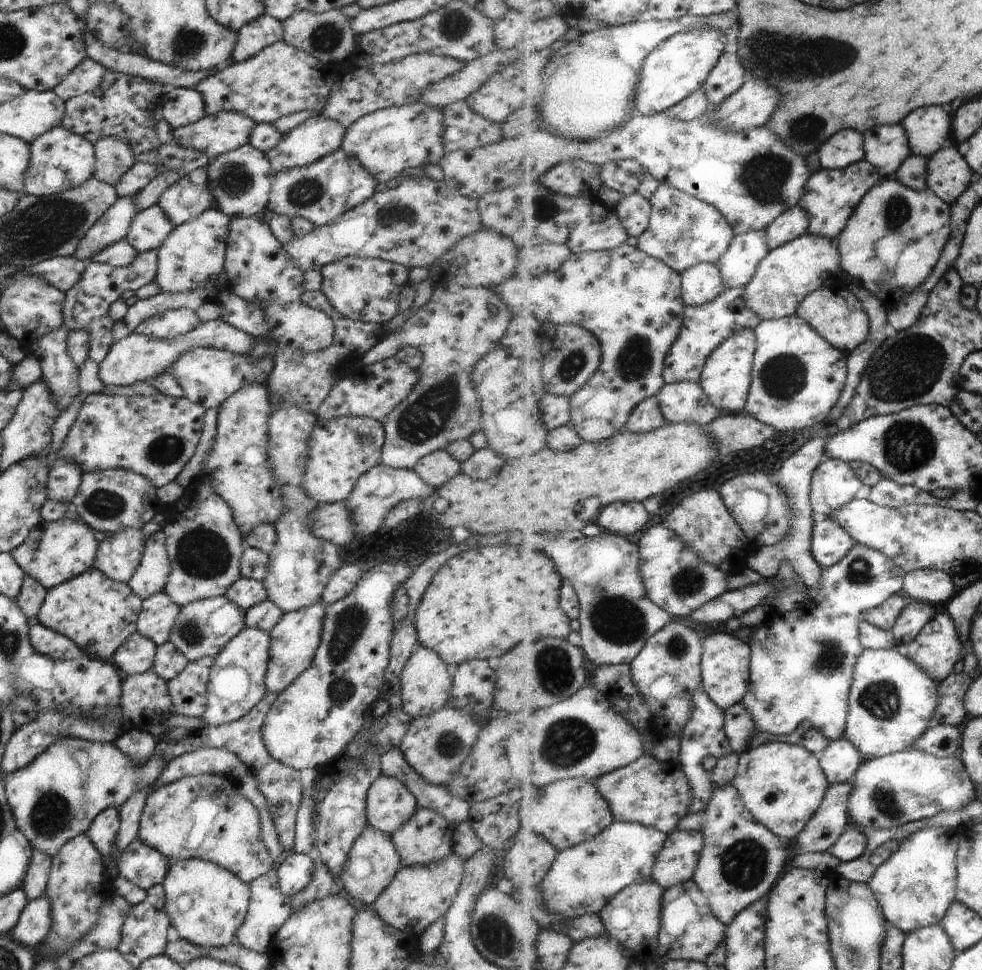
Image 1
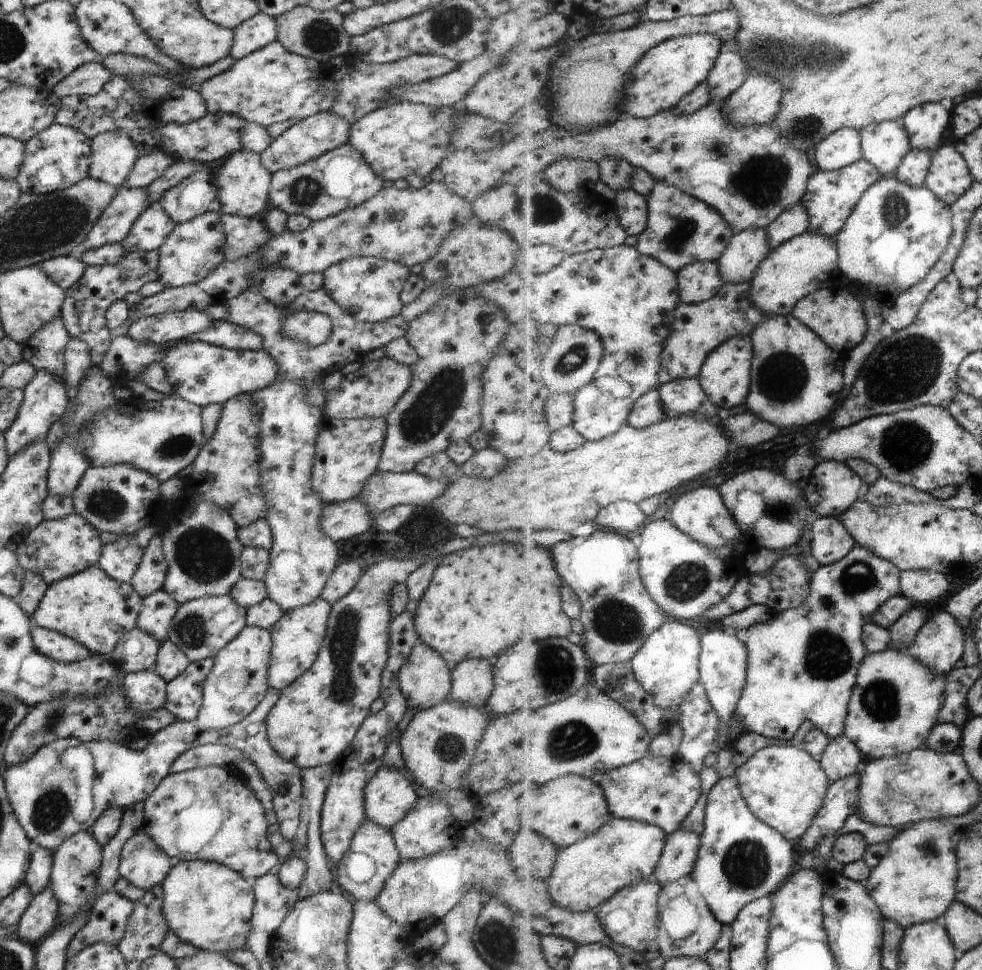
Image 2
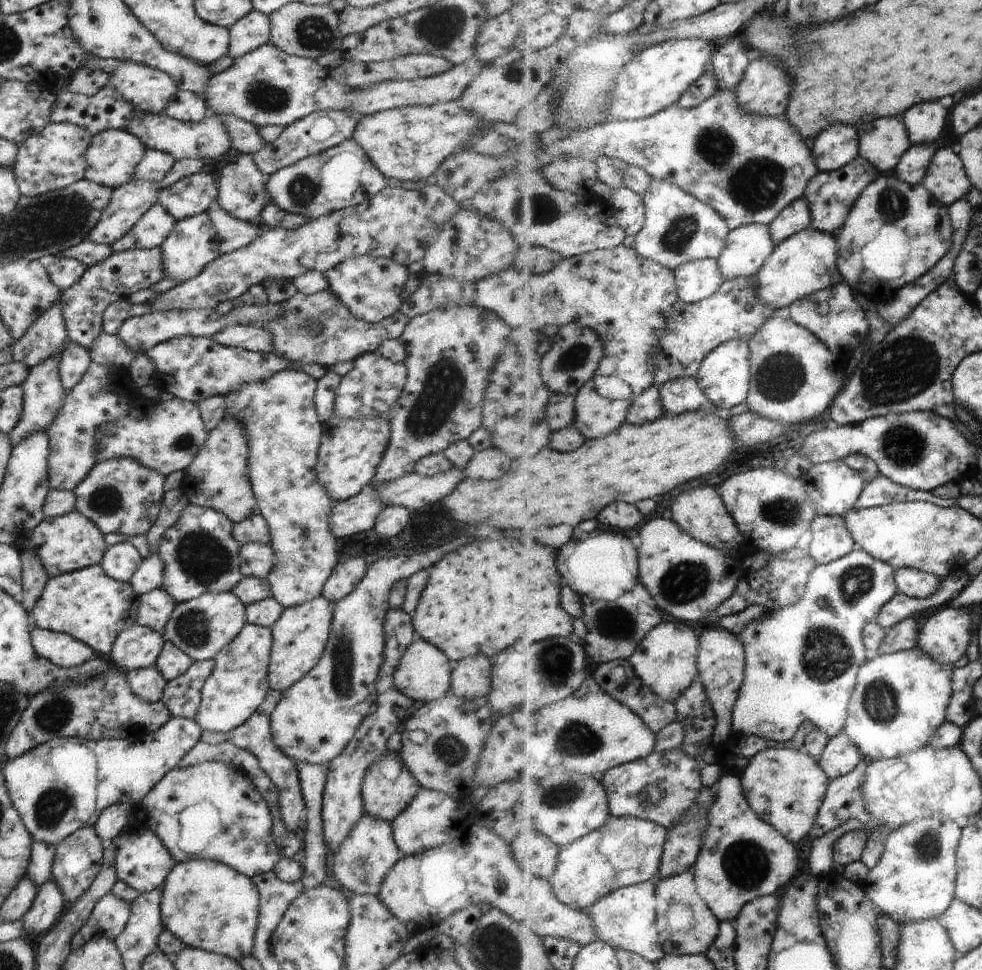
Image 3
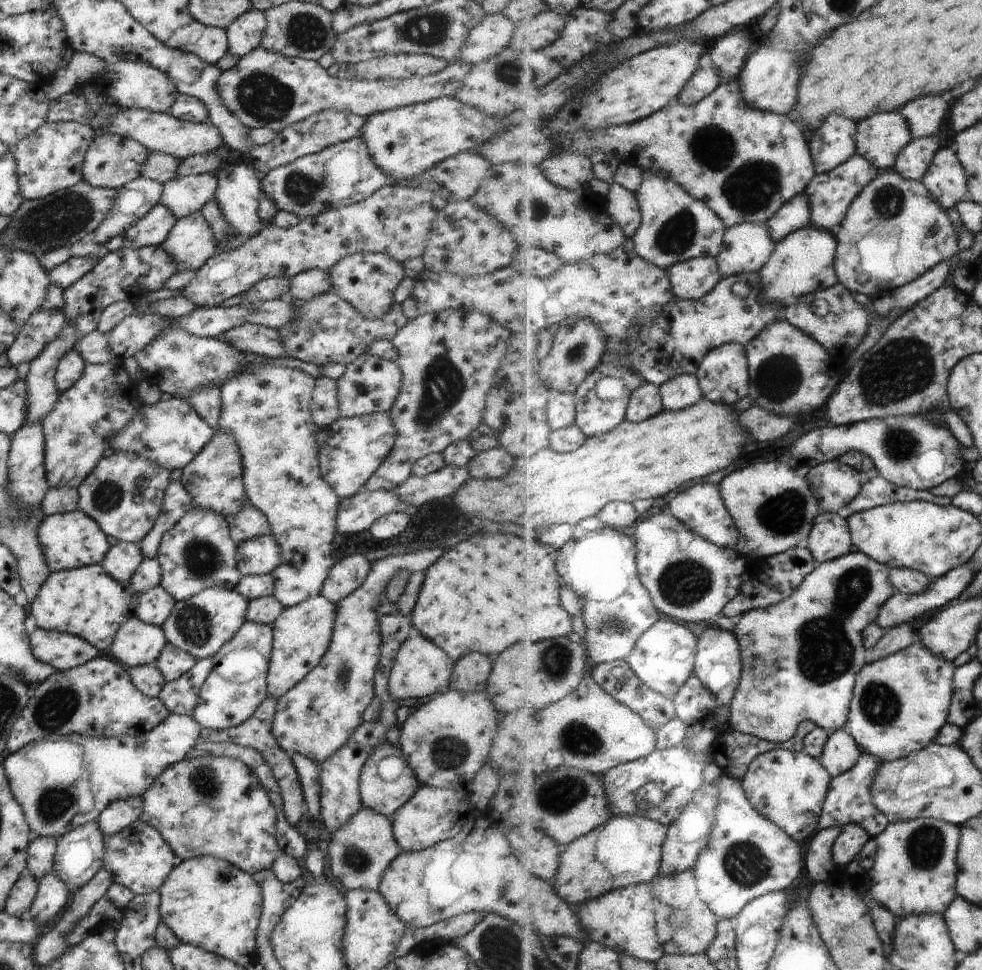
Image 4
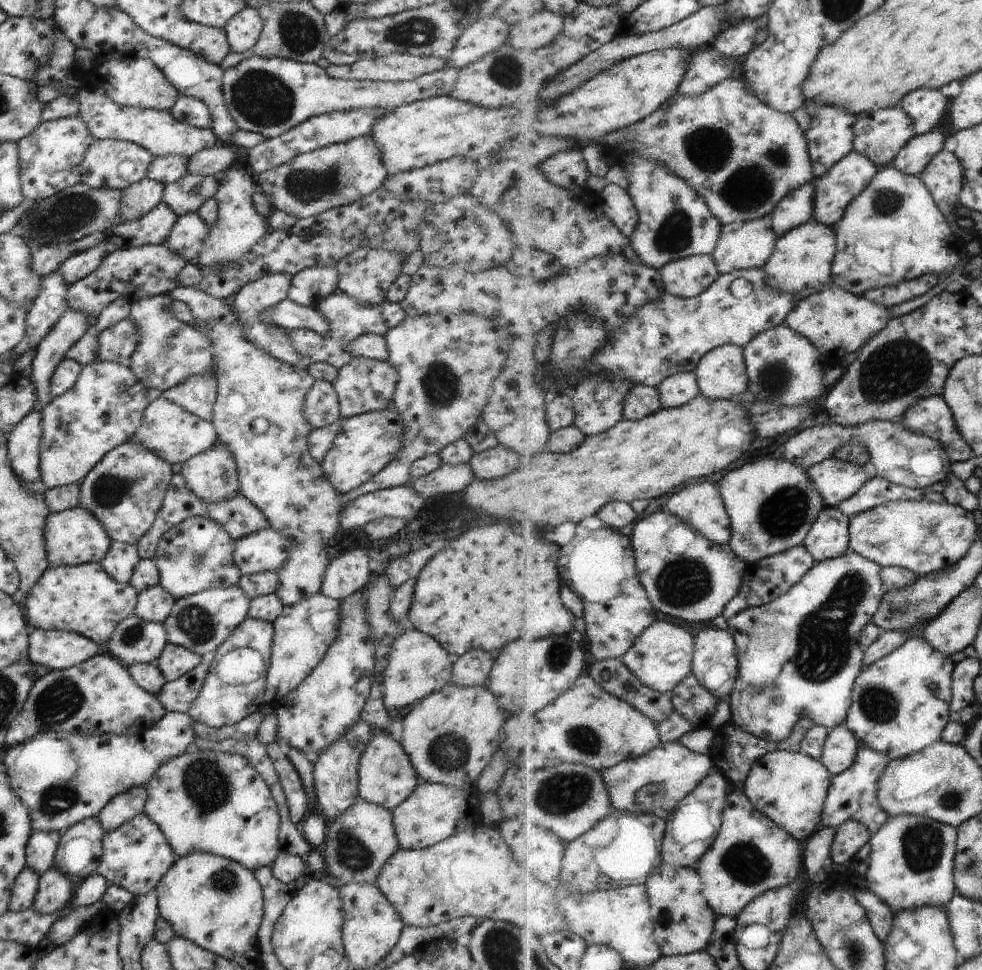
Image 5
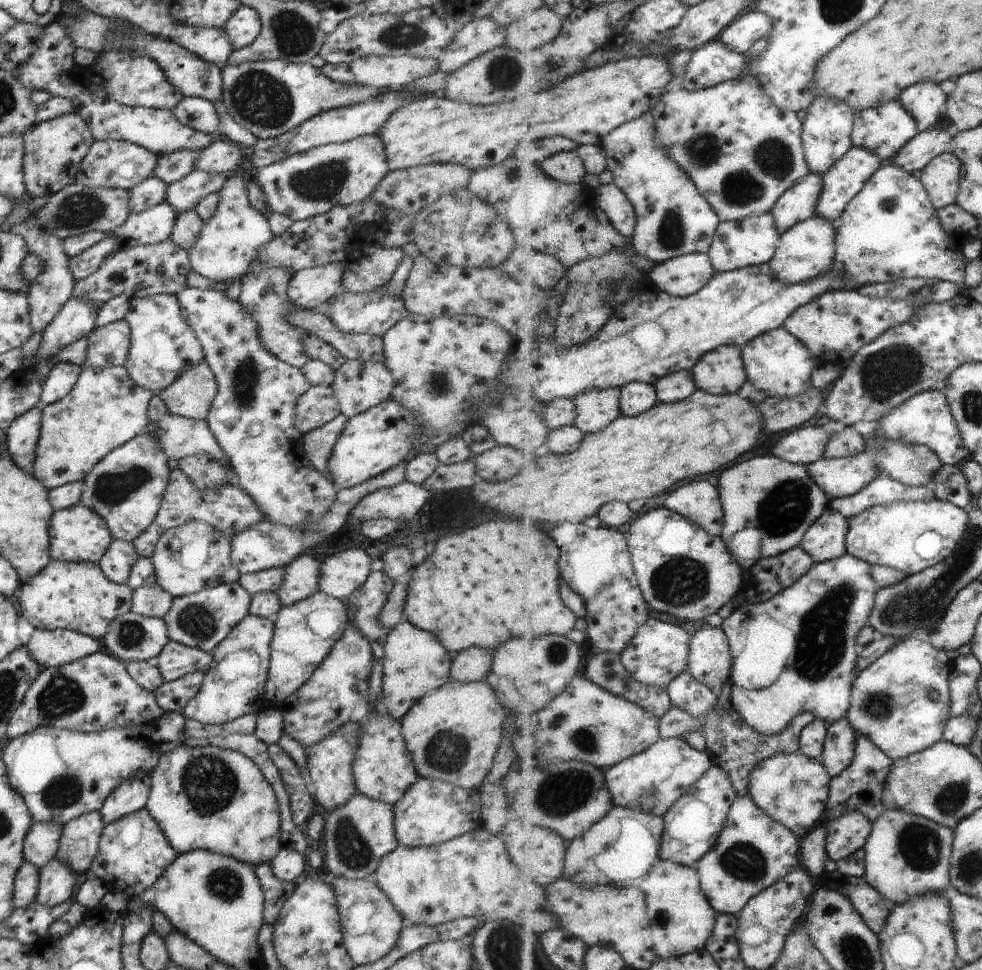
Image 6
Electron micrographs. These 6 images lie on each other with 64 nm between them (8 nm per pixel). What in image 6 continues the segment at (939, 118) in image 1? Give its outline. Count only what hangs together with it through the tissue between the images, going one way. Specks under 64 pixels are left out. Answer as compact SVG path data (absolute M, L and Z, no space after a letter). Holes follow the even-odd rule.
M921 82L902 92L899 101L918 122L919 133L939 125L948 96L941 86L931 82Z

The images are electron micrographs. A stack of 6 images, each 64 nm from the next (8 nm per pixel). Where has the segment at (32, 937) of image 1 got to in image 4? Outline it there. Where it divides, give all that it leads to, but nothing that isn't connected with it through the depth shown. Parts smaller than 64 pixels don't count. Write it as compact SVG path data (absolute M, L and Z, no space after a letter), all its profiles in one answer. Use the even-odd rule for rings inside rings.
M53 872L45 874L37 881L35 899L32 901L28 914L48 927L65 910L70 892L63 885L60 876Z

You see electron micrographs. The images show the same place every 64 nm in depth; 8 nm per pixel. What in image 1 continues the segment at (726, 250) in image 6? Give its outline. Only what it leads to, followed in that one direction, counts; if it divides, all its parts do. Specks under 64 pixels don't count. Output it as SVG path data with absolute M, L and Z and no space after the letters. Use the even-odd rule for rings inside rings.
M751 230L747 234L735 235L730 248L717 262L727 288L746 287L769 253L766 230Z

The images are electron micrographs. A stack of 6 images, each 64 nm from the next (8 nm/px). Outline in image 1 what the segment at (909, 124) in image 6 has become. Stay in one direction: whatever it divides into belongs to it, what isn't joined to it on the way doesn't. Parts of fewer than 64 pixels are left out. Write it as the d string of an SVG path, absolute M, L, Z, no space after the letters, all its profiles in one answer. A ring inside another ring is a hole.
M877 126L865 134L866 159L878 167L882 179L895 177L899 167L912 155L910 138L905 128Z

